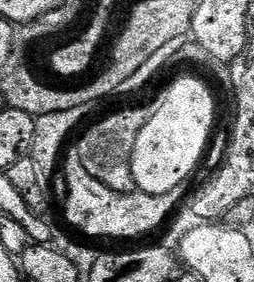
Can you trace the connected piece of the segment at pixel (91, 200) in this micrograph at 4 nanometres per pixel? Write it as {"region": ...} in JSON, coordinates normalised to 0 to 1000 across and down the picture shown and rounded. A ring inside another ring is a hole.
{"region":[[[272,553],[252,585],[252,656],[268,688],[252,699],[252,770],[315,826],[346,840],[445,840],[457,855],[488,855],[500,840],[567,840],[646,798],[646,780],[677,752],[713,738],[732,699],[724,656],[685,663],[685,677],[654,677],[654,691],[575,691],[559,681],[469,684],[433,677],[417,649],[386,649],[339,592],[323,592],[311,557]]]}

